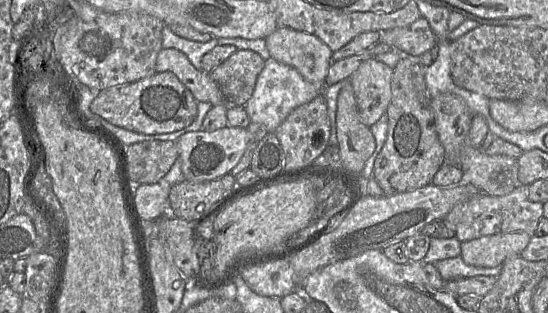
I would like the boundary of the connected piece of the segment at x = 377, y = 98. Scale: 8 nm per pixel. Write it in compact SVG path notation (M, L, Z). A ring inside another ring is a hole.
M375 58L363 62L351 75L361 122L371 127L387 112L393 69Z

